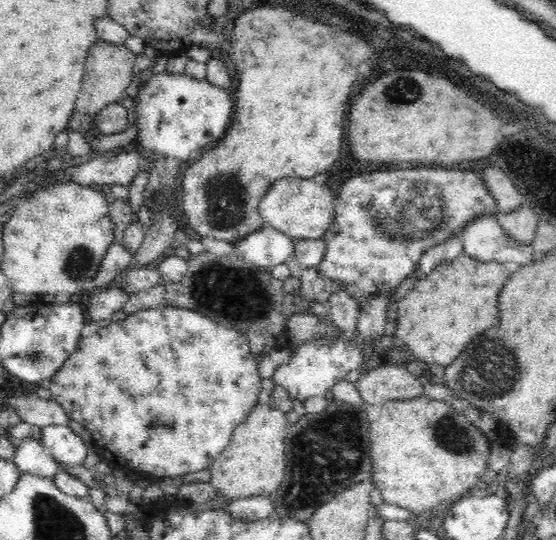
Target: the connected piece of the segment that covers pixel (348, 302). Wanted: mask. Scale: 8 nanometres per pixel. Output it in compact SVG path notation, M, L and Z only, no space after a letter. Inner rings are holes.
M336 287L334 292L330 294L330 299L326 306L329 309L328 320L333 322L333 324L335 324L350 341L356 340L356 336L358 336L358 327L356 327L356 324L359 317L357 314L358 303L354 296L352 296L352 294L348 293L346 290L344 291Z

